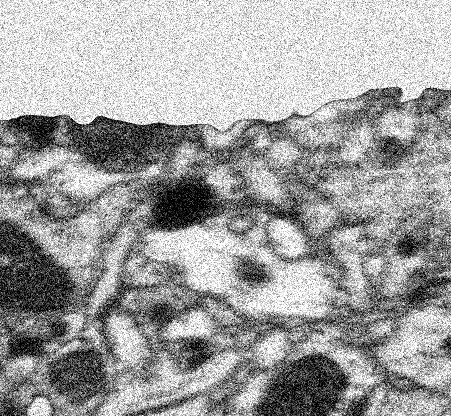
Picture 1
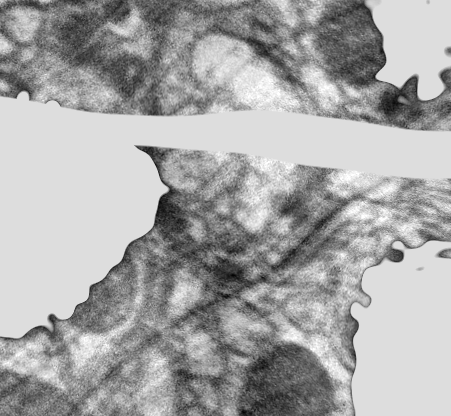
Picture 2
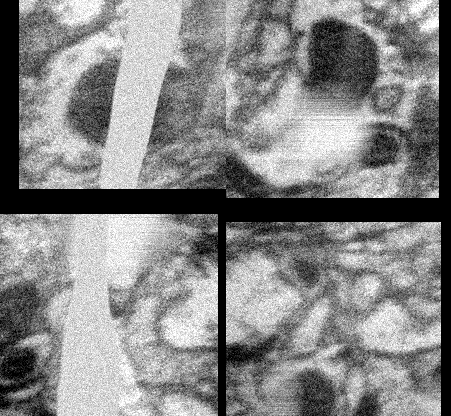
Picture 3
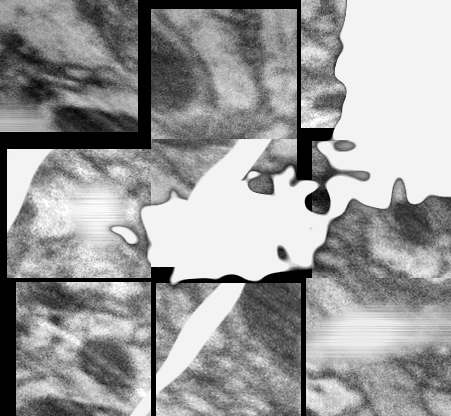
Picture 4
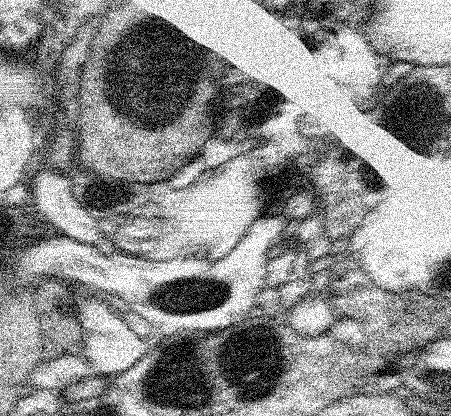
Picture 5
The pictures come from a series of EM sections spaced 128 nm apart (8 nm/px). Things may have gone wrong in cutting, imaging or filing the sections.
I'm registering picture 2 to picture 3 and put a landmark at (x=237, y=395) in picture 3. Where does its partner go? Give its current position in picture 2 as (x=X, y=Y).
(x=283, y=23)

